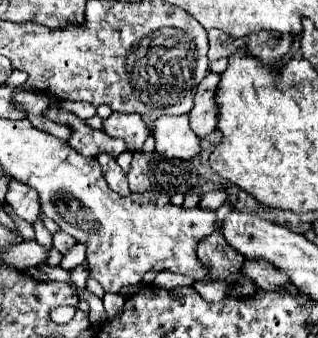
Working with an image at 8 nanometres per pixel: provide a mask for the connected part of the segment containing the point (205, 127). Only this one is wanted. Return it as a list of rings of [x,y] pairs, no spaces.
[[[208,73],[202,79],[194,97],[194,107],[188,113],[190,127],[200,139],[204,139],[216,129],[216,103],[212,103],[212,95],[214,95],[214,89],[218,87],[218,81],[220,81],[220,75],[214,75],[214,73]]]

